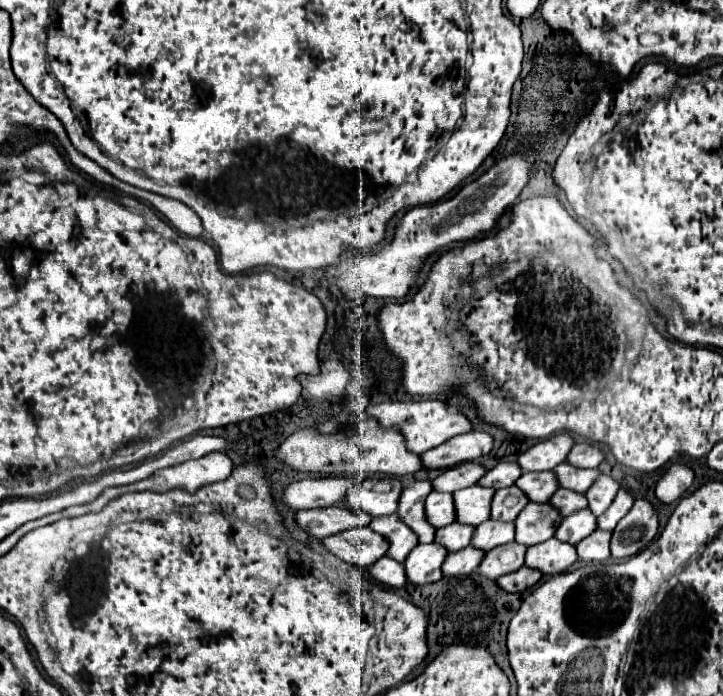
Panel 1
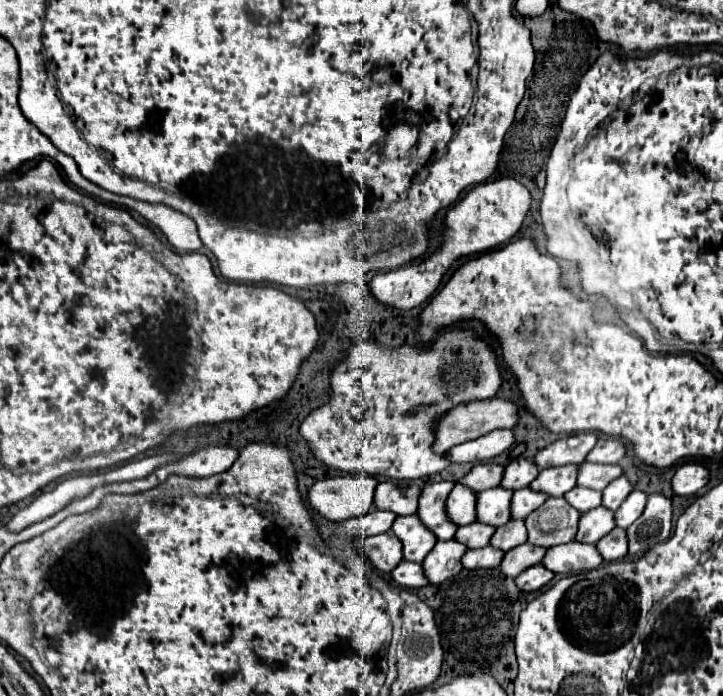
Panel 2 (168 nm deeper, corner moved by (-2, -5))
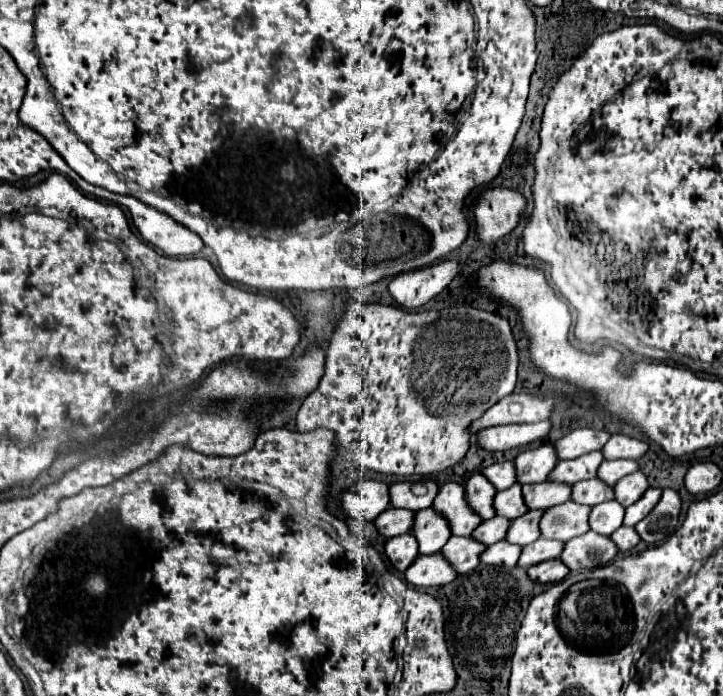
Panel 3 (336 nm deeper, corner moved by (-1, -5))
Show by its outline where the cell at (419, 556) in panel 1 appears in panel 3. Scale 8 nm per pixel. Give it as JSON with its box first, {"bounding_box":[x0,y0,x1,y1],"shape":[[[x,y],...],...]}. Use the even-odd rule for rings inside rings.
{"bounding_box":[441,537,485,573],"shape":[[[451,537],[449,543],[441,549],[445,557],[457,567],[457,573],[469,573],[479,565],[479,555],[485,551],[485,545],[473,537]]]}

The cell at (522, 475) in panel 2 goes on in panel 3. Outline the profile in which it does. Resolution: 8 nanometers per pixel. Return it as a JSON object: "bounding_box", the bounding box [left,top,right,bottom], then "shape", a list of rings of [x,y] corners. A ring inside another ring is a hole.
{"bounding_box":[515,443,559,485],"shape":[[[543,443],[537,449],[527,449],[519,453],[515,459],[519,483],[525,485],[525,483],[545,481],[557,463],[559,463],[559,457],[553,443]]]}

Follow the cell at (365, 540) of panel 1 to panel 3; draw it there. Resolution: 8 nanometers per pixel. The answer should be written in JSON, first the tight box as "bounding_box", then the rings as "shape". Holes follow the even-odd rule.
{"bounding_box":[385,533,419,571],"shape":[[[407,533],[407,535],[399,535],[399,537],[389,539],[385,543],[385,551],[387,551],[387,557],[393,563],[393,567],[397,571],[405,571],[417,559],[419,545],[417,545],[415,535]]]}

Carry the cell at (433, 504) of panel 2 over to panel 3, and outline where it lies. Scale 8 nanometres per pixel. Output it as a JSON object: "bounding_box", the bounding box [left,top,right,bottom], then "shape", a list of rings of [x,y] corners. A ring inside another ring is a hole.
{"bounding_box":[433,481,483,537],"shape":[[[453,481],[441,485],[433,507],[437,507],[437,511],[441,511],[449,519],[449,525],[453,527],[453,535],[469,537],[473,533],[473,529],[483,521],[469,507],[469,503],[465,499],[465,487],[459,483],[453,483]]]}

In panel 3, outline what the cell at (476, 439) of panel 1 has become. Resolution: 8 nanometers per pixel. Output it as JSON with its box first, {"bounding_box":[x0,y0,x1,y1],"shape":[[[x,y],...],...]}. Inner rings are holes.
{"bounding_box":[475,421,551,451],"shape":[[[551,421],[529,423],[529,425],[497,425],[481,431],[475,443],[487,451],[507,451],[513,447],[545,439],[549,431],[551,431]]]}

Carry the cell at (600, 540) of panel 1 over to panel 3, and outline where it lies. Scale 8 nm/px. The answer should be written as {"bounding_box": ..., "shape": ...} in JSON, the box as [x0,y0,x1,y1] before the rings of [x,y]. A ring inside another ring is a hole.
{"bounding_box":[611,527,641,551],"shape":[[[619,527],[613,535],[611,535],[611,539],[617,543],[617,547],[619,547],[619,551],[627,551],[627,549],[631,549],[631,547],[635,547],[639,541],[641,541],[641,537],[639,537],[639,533],[635,531],[635,527]]]}

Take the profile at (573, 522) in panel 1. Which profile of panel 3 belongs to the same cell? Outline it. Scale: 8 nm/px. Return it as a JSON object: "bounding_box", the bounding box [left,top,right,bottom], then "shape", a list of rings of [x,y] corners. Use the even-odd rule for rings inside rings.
{"bounding_box":[589,501,625,535],"shape":[[[605,501],[593,507],[591,517],[589,517],[589,525],[593,531],[601,533],[601,535],[611,535],[613,531],[617,531],[623,525],[623,517],[625,517],[625,507],[617,501]]]}

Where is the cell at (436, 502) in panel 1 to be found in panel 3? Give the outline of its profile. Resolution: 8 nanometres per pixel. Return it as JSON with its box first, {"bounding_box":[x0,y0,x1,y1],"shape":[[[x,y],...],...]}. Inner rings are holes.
{"bounding_box":[465,475,497,519],"shape":[[[473,475],[467,483],[465,483],[465,493],[469,499],[469,505],[473,507],[473,511],[477,511],[477,515],[481,515],[481,519],[491,519],[495,515],[493,509],[493,499],[497,489],[485,479],[485,475]]]}

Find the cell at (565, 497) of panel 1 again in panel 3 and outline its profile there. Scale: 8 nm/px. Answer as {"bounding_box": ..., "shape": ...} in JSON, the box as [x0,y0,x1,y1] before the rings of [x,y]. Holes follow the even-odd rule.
{"bounding_box":[571,479,615,505],"shape":[[[589,479],[589,481],[581,481],[573,485],[573,495],[571,499],[575,503],[583,503],[583,505],[597,505],[609,499],[615,499],[615,491],[611,485],[603,483],[601,479]]]}

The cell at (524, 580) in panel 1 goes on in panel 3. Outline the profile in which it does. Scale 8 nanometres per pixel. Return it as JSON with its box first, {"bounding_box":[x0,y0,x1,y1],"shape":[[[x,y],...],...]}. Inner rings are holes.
{"bounding_box":[527,559,569,583],"shape":[[[549,559],[529,567],[527,573],[537,583],[557,583],[569,573],[569,567],[561,559]]]}

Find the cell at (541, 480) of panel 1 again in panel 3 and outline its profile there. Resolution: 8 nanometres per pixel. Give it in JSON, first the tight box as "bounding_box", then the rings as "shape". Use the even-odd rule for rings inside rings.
{"bounding_box":[549,451,603,485],"shape":[[[593,451],[589,455],[581,455],[577,459],[571,461],[559,461],[557,467],[553,469],[553,473],[549,475],[551,481],[559,481],[559,483],[567,483],[567,485],[575,485],[583,479],[591,479],[597,477],[597,469],[603,463],[603,453],[601,451]]]}

